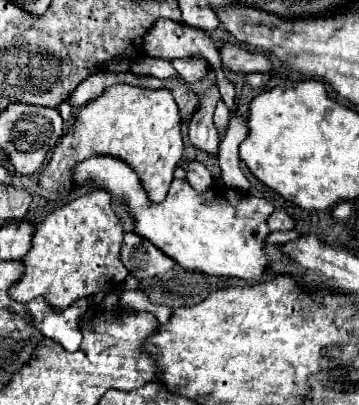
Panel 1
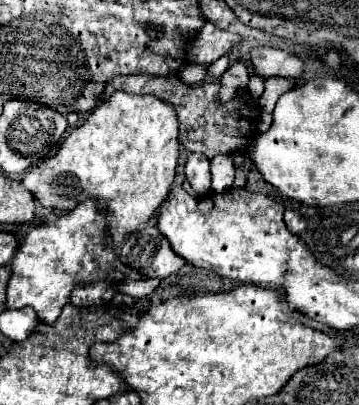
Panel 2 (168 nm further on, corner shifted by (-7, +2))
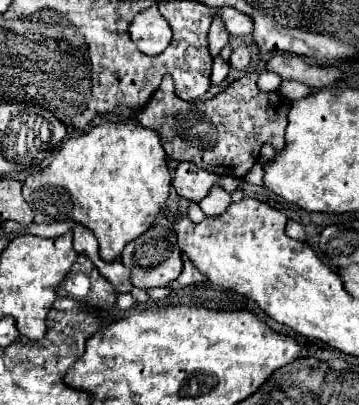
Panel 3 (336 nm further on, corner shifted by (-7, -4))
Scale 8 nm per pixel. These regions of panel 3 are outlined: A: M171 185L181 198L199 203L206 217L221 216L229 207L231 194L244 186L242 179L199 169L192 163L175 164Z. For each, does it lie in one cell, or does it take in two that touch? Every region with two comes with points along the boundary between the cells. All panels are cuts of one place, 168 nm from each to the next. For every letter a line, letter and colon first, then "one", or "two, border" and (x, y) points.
A: two, border (230, 194), (221, 186), (214, 186), (198, 202)

